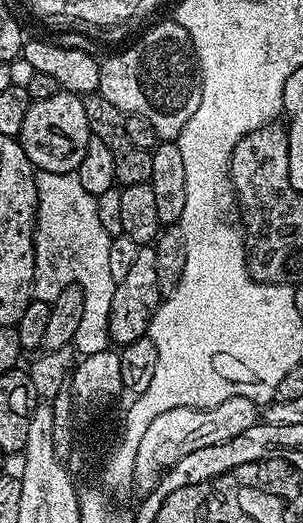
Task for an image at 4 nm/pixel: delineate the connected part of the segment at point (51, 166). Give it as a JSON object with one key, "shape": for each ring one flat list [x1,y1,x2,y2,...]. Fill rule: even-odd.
{"shape":[[63,91,50,95,50,99,31,102,18,136,30,163,41,173,76,173,86,156,86,147,91,138,92,132,86,123,84,97,79,93]]}

